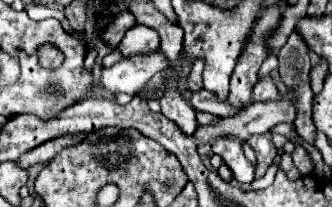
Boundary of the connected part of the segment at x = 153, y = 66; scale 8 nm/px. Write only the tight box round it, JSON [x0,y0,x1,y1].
[100,49,168,95]

